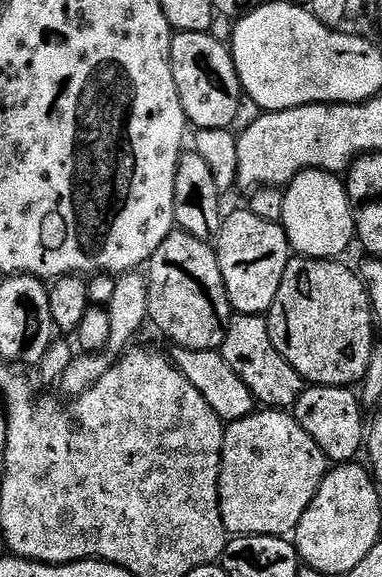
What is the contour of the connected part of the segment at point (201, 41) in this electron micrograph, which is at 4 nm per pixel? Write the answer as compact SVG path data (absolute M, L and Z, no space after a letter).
M212 31L179 32L171 42L171 74L175 74L175 90L179 90L185 119L194 129L232 129L243 95L230 45L216 40L213 35Z

